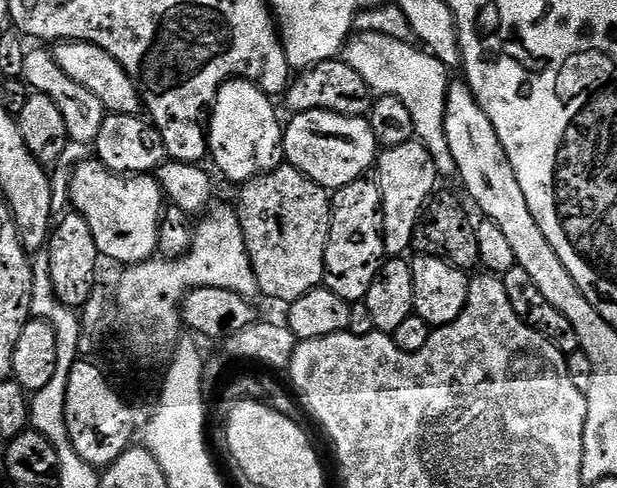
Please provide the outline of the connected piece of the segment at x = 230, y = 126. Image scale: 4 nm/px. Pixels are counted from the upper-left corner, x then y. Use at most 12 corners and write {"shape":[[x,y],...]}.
{"shape":[[253,80],[218,87],[208,156],[238,186],[277,168],[283,121]]}

